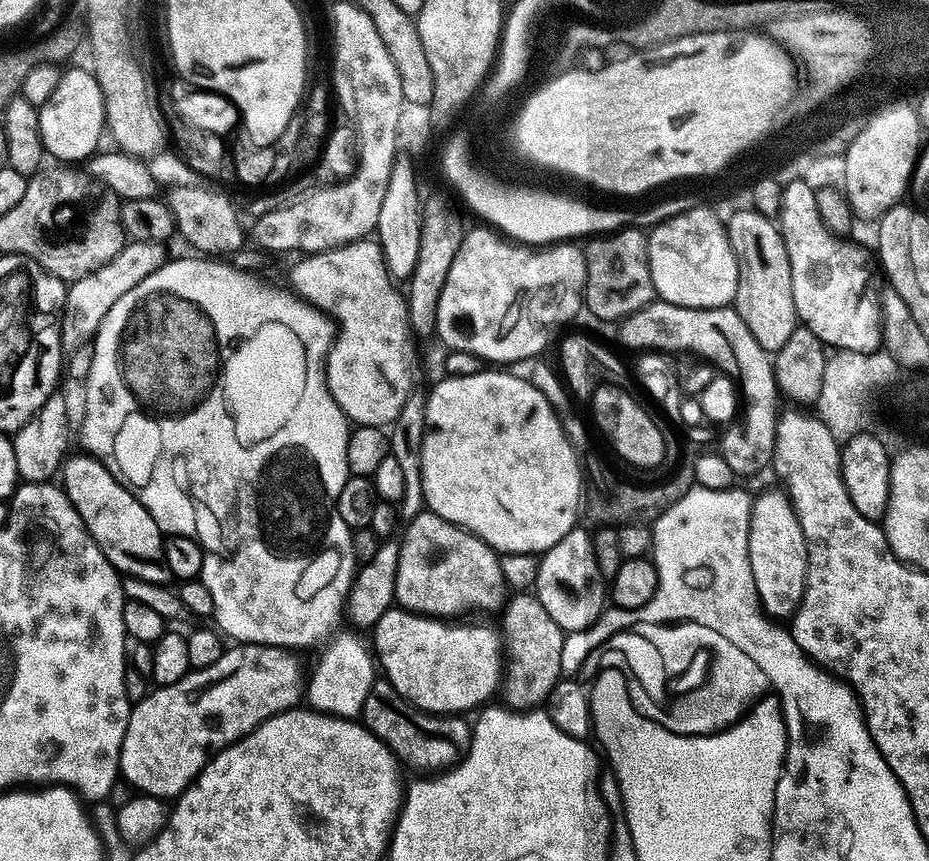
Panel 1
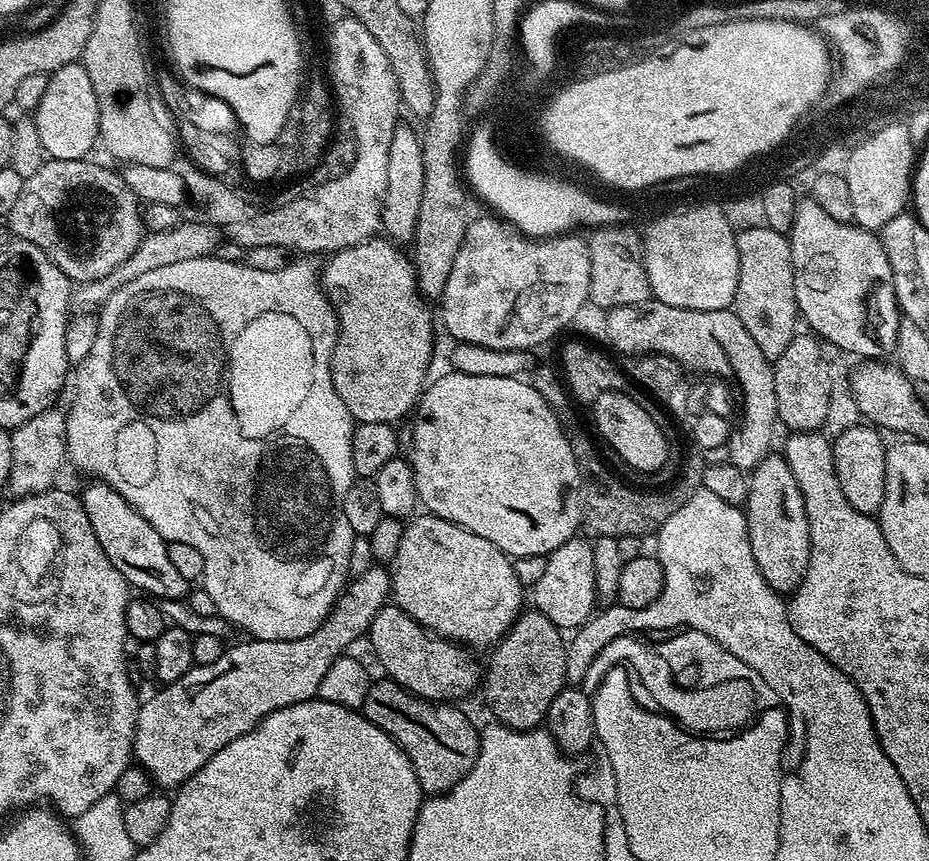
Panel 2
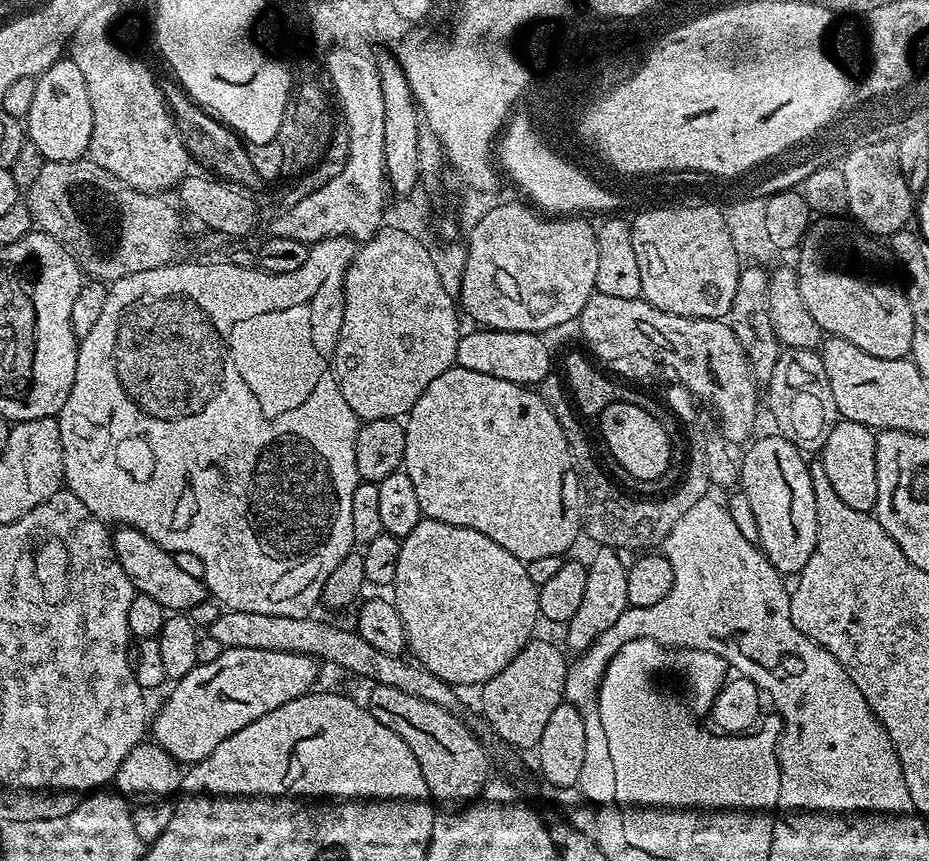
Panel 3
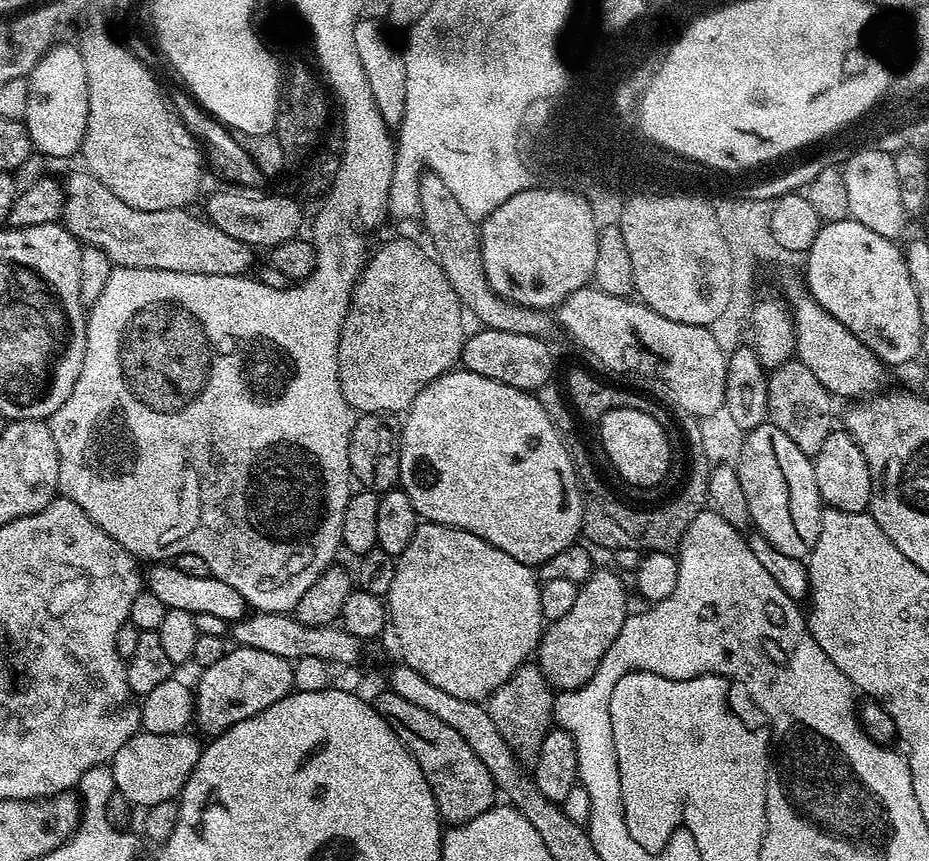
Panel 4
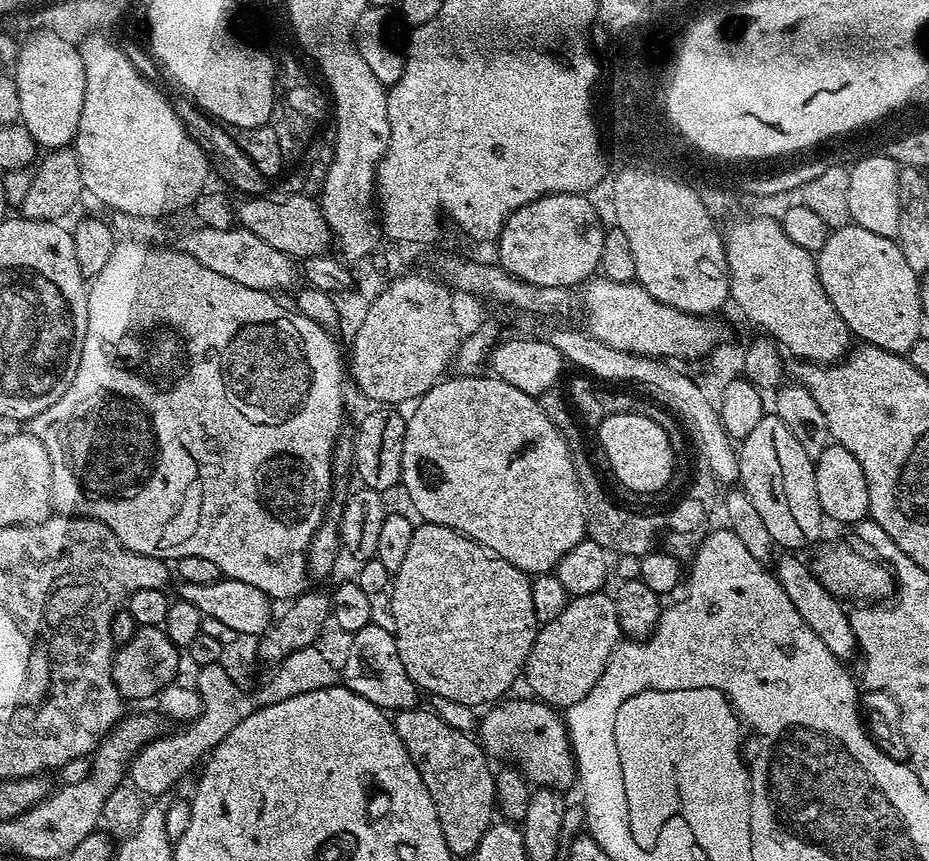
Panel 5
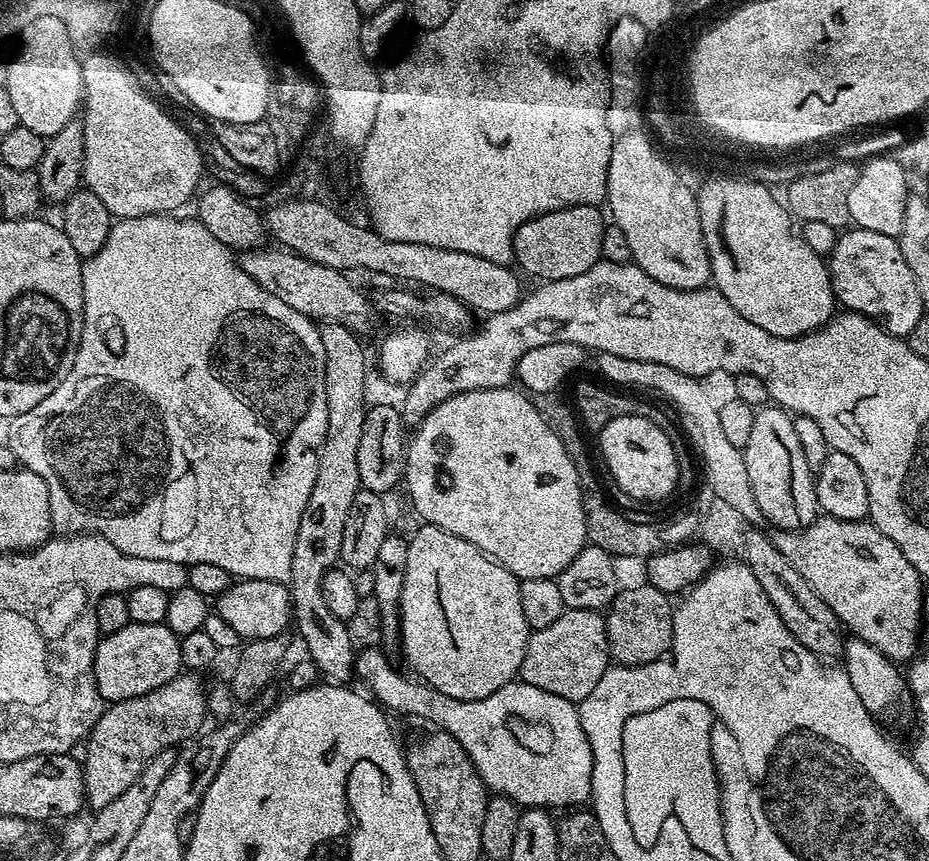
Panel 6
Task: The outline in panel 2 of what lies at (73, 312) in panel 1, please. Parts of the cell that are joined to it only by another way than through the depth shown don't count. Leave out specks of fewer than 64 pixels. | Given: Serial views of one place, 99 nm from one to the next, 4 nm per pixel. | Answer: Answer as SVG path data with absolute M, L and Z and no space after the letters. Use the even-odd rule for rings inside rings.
M181 222L173 229L149 231L138 246L138 250L134 250L134 254L130 254L130 258L126 258L126 262L122 262L122 266L118 266L118 270L106 274L104 278L91 280L88 284L80 284L74 292L75 303L77 305L80 303L84 307L81 309L84 310L99 309L104 301L111 298L119 288L126 286L126 282L134 282L134 278L138 278L142 274L150 274L150 270L158 270L162 266L174 266L174 262L186 262L190 258L213 255L222 244L222 238L220 238L222 232L216 224L205 223Z

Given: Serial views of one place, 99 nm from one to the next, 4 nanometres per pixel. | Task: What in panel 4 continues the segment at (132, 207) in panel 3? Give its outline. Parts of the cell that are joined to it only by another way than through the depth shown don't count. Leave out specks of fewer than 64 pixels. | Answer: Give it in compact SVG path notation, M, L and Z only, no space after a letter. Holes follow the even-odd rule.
M79 170L73 174L69 180L63 181L64 185L64 214L62 223L81 245L91 246L102 250L106 254L106 258L112 260L113 265L117 268L145 268L146 270L174 270L175 272L185 272L186 274L206 274L207 276L243 276L249 271L248 267L252 264L253 249L243 244L235 238L230 238L228 234L224 234L218 226L211 223L207 218L199 220L196 216L191 216L191 211L183 208L175 208L174 210L138 210L126 206L126 202L122 202L122 198L118 198L118 194L114 194L111 190L106 190L106 186L102 186L102 182L98 182L98 178L94 178L87 170Z

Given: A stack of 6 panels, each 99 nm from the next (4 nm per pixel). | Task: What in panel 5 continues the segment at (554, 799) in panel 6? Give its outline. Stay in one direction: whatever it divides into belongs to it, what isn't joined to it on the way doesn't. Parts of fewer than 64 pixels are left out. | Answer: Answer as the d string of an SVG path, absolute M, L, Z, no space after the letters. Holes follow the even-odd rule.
M373 622L362 626L362 630L351 633L349 640L352 641L348 644L348 653L344 656L344 664L342 663L343 687L366 698L389 714L417 707L418 689L398 658L396 637L391 627L384 625L383 628L379 622ZM504 698L491 705L484 717L478 720L478 743L489 757L511 762L519 767L533 785L542 788L565 790L573 787L576 760L572 757L572 744L568 741L568 728L557 709L542 700L512 700Z

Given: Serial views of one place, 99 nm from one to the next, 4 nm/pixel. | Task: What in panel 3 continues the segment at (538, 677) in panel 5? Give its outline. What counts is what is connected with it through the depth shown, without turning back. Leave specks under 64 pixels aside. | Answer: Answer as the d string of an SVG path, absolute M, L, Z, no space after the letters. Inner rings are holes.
M600 546L595 551L592 561L587 561L586 564L588 573L582 602L578 606L578 611L574 613L574 618L570 618L563 629L563 632L565 631L563 643L572 654L585 652L599 636L606 634L606 630L610 630L610 626L614 626L614 622L618 622L618 618L622 618L622 614L629 608L626 598L628 569L622 566L616 549Z

